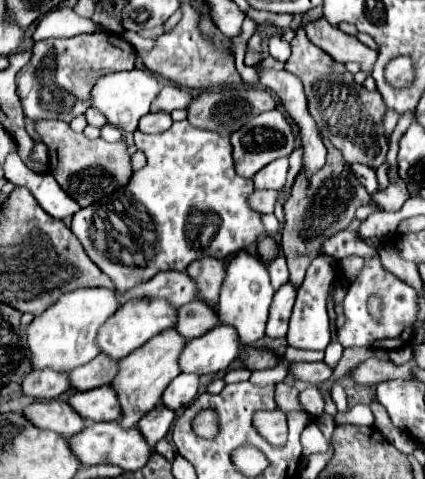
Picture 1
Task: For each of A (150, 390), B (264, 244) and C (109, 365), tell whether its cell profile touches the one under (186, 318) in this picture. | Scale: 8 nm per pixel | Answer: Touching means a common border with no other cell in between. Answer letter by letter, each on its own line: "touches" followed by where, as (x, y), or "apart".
A: touches (179, 333)
B: apart
C: apart

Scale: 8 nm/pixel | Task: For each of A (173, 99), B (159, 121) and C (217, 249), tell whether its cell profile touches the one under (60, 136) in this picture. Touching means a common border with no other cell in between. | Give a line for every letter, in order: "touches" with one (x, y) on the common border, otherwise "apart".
A: apart
B: apart
C: touches (129, 178)

